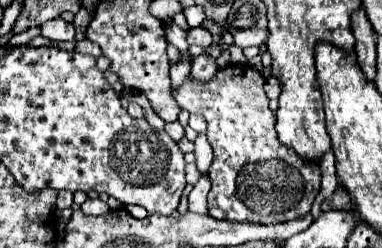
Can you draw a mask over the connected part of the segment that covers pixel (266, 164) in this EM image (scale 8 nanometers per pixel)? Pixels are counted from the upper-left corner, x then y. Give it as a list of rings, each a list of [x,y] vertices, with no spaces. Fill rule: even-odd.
[[[228,65],[218,69],[210,81],[194,81],[188,77],[178,89],[172,91],[176,103],[186,109],[188,113],[200,113],[208,123],[208,143],[214,149],[214,161],[208,169],[212,189],[208,193],[208,213],[214,219],[226,221],[250,221],[262,225],[276,225],[296,217],[310,213],[310,207],[320,191],[320,165],[308,163],[296,151],[282,145],[278,141],[278,133],[274,129],[276,115],[268,107],[268,97],[264,93],[264,77],[260,71],[252,69],[250,65]]]

